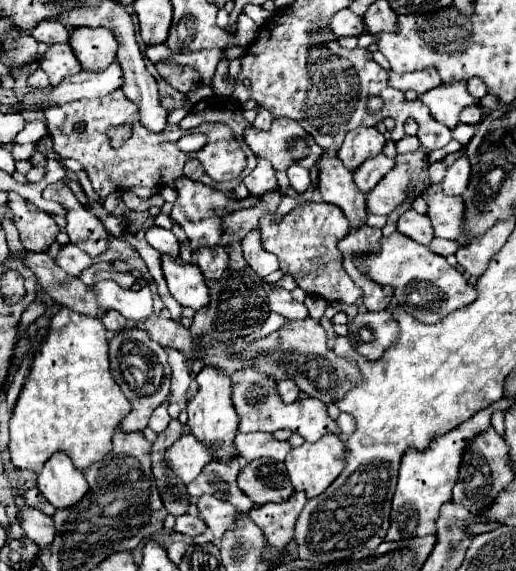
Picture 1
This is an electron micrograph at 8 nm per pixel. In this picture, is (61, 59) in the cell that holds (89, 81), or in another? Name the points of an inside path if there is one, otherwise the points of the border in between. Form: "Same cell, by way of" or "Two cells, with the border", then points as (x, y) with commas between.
Two cells, with the border (50, 87), (59, 86), (64, 81), (64, 78), (79, 74), (83, 71)

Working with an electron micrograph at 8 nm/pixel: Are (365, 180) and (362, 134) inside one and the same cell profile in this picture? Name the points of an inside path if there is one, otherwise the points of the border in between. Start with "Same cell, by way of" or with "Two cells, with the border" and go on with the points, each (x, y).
Two cells, with the border (353, 173), (366, 160), (382, 153)

